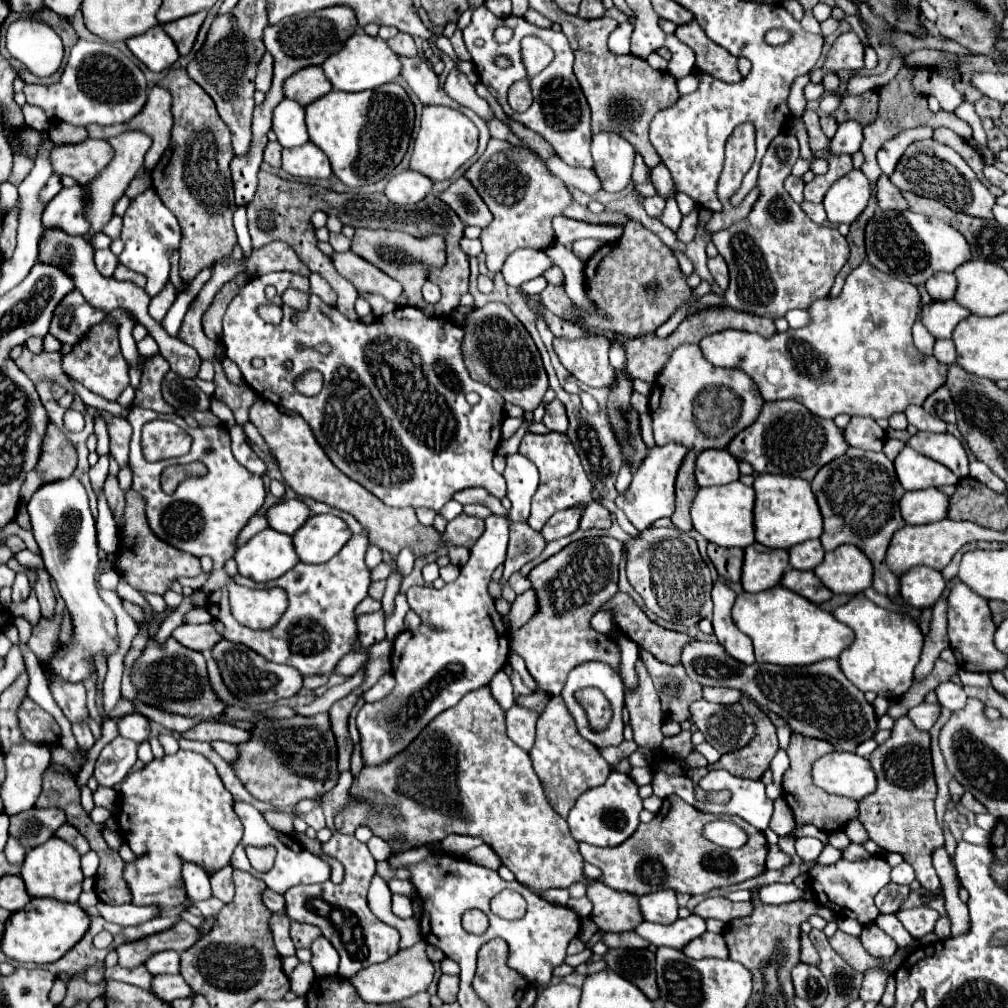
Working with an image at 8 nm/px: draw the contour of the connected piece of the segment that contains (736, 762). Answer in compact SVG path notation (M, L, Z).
M747 696L741 700L743 710L753 718L755 724L755 736L751 742L735 752L723 754L719 762L715 762L709 768L723 768L733 776L749 778L749 780L761 780L763 772L769 768L779 744L777 744L777 734L775 726L771 720L759 710L759 706L749 700Z

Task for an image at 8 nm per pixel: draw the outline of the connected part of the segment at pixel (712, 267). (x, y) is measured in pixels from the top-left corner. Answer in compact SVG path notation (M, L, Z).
M723 256L709 258L709 260L707 260L707 268L709 268L711 276L715 278L715 284L719 284L719 286L725 290L727 284L729 284L729 274L727 274L727 264L725 264Z

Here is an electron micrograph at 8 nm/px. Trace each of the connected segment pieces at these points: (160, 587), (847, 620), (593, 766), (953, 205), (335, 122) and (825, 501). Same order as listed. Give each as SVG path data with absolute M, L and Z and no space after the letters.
M129 488L125 494L125 510L123 510L121 522L117 524L117 530L119 530L119 548L117 548L115 566L117 566L117 572L121 572L121 576L127 578L131 588L139 592L151 592L151 594L163 596L165 590L169 590L177 578L201 574L199 558L173 548L171 544L159 540L153 534L145 516L145 500L133 488Z
M865 594L853 596L847 604L839 606L833 616L855 632L855 642L839 656L843 674L859 690L875 692L877 696L903 696L913 678L913 670L921 658L923 634L909 614L895 614L873 604Z
M551 700L545 706L541 718L537 720L537 738L535 738L535 744L529 752L529 756L533 760L533 768L535 768L541 784L543 784L543 790L545 790L545 796L547 796L549 804L563 818L567 818L575 800L583 792L601 786L609 776L609 764L599 754L597 746L589 744L577 732L575 720L573 720L573 716L569 714L567 706L561 700L559 702Z
M933 138L917 140L909 144L905 154L899 158L895 172L889 176L889 180L903 192L909 190L917 196L939 200L955 212L963 212L963 214L979 216L979 218L993 218L991 208L995 204L995 196L979 182L975 172L967 166L967 162L955 150L935 142Z
M397 82L359 94L331 90L305 110L311 142L327 154L333 174L353 188L385 178L403 160L415 124L413 102Z
M849 448L843 456L835 458L831 464L825 464L825 468L813 478L811 486L825 520L825 530L821 536L823 548L827 552L841 544L853 544L861 548L875 568L873 588L889 598L899 594L899 578L885 564L885 552L893 532L905 526L905 520L899 512L903 486L897 480L893 462L883 452Z

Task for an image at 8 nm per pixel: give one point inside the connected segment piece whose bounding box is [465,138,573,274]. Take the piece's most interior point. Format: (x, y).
(523, 196)

